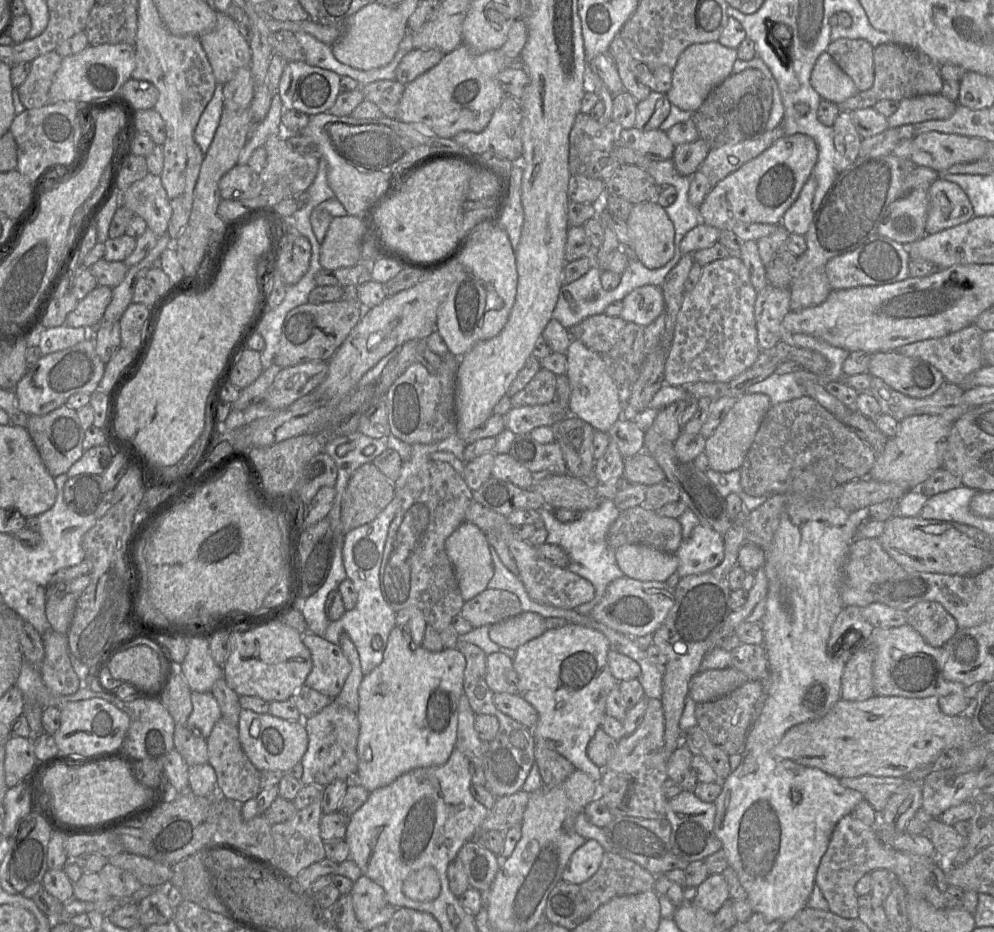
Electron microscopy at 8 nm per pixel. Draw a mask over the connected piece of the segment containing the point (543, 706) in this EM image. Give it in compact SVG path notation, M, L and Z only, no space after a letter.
M567 623L556 629L547 629L542 635L518 647L513 660L518 676L518 694L531 704L538 713L534 727L537 744L558 752L569 760L577 770L588 774L600 783L603 768L598 767L587 755L587 747L606 716L606 699L619 683L612 675L608 664L611 644L601 632L579 624Z

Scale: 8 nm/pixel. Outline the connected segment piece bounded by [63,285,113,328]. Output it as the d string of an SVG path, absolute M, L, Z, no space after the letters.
M98 285L85 298L78 301L76 308L67 315L63 325L72 328L97 327L112 300L112 290L113 288L108 286Z

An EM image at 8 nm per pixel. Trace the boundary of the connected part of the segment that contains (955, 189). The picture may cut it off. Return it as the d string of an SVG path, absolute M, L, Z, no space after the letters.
M939 177L928 189L926 234L968 222L974 217L973 206L962 188Z

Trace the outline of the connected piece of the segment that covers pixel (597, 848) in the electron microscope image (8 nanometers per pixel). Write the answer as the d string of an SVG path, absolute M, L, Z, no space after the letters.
M593 839L576 849L565 870L562 879L573 884L581 884L590 879L599 869L605 850Z

